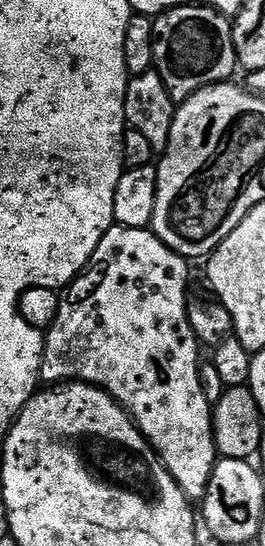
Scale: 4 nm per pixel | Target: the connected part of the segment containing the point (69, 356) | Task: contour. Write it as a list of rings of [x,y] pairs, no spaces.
[[[114,225],[102,237],[98,249],[90,257],[84,270],[72,280],[67,288],[66,294],[60,300],[60,312],[58,317],[54,317],[51,327],[48,328],[44,336],[44,356],[40,366],[40,377],[45,384],[59,385],[65,381],[75,381],[78,383],[88,383],[92,387],[101,387],[111,399],[115,399],[129,417],[136,422],[136,427],[148,439],[148,444],[156,451],[156,455],[166,465],[166,469],[174,477],[174,481],[182,489],[182,493],[189,501],[203,500],[206,493],[206,485],[216,468],[218,452],[216,450],[216,438],[212,432],[212,412],[213,404],[208,403],[208,395],[204,392],[204,383],[200,380],[200,351],[201,344],[197,343],[194,337],[194,329],[190,329],[188,320],[188,305],[190,294],[188,295],[188,267],[189,260],[183,259],[177,251],[172,251],[162,240],[158,238],[155,231],[142,227],[121,227]]]

